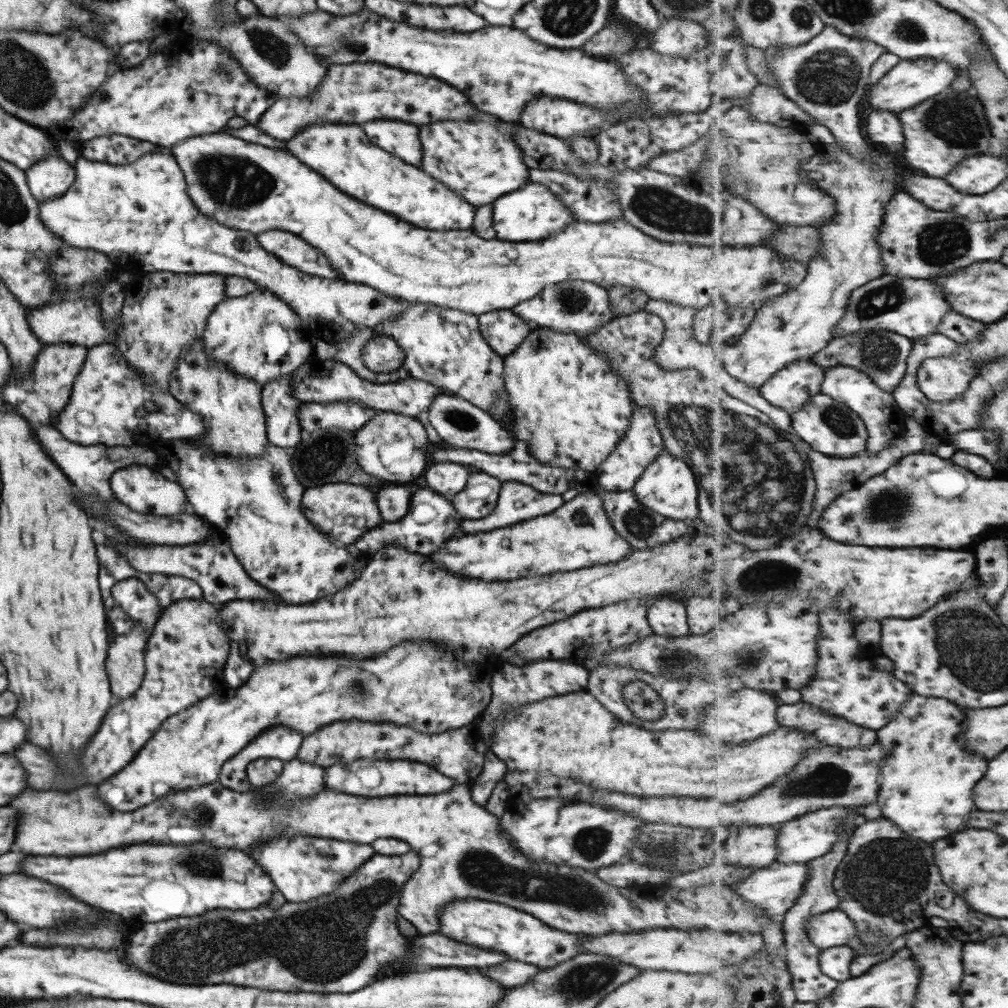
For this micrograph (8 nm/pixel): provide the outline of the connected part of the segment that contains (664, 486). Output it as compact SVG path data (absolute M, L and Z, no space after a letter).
M664 451L644 470L645 472L630 488L637 502L641 502L645 508L649 508L665 518L673 518L673 520L687 520L687 518L697 516L697 484L695 484L695 478L693 478L689 466L680 458L675 458Z

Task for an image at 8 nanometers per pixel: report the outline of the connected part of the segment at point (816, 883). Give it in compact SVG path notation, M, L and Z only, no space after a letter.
M841 839L831 852L823 857L811 861L811 878L804 886L804 894L800 896L795 906L783 916L782 928L784 931L783 955L788 964L788 969L792 974L792 988L790 998L799 1002L819 1002L824 998L832 996L833 992L839 988L840 982L825 974L820 965L820 954L822 949L815 946L808 935L808 924L813 917L835 910L838 908L840 898L834 889L834 880L839 865L844 861L848 853L849 840Z

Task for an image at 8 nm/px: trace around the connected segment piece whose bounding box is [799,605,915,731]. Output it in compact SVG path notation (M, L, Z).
M829 605L827 610L821 612L821 666L817 666L817 678L799 691L801 700L807 704L813 704L829 715L878 731L893 720L893 716L903 708L903 703L915 692L906 682L899 680L893 671L881 671L876 665L875 655L859 652L863 646L855 638L857 624L850 614L836 606Z

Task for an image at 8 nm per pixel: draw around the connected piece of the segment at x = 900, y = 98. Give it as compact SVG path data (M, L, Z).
M935 58L903 60L876 85L872 85L873 90L869 92L867 102L874 110L901 112L901 110L913 108L913 106L917 106L917 104L921 104L921 102L925 102L951 88L957 74L959 74L958 69L944 60L937 61Z

